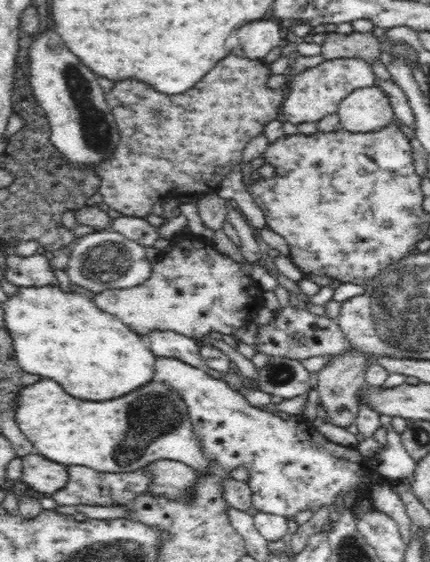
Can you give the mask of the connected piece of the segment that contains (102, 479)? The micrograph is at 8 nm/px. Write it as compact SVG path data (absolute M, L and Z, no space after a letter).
M82 465L67 466L68 481L62 489L56 490L51 498L56 501L59 506L71 505L121 505L127 506L134 501L138 495L148 493L150 481L149 471L146 468L131 471L130 473L100 473L91 467L84 467Z

